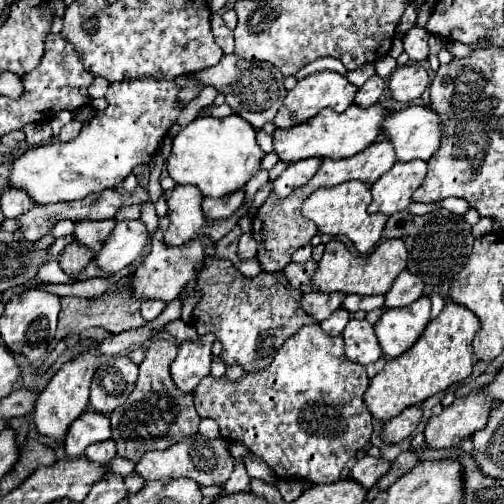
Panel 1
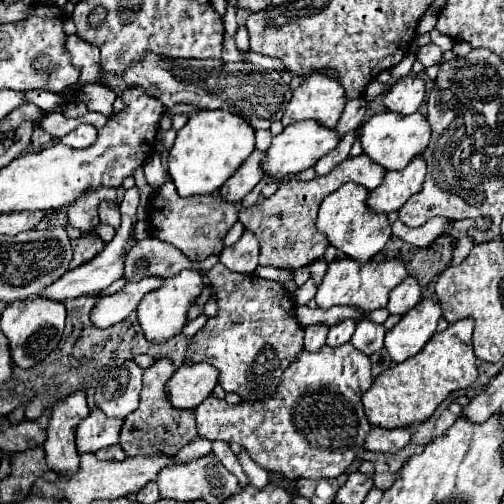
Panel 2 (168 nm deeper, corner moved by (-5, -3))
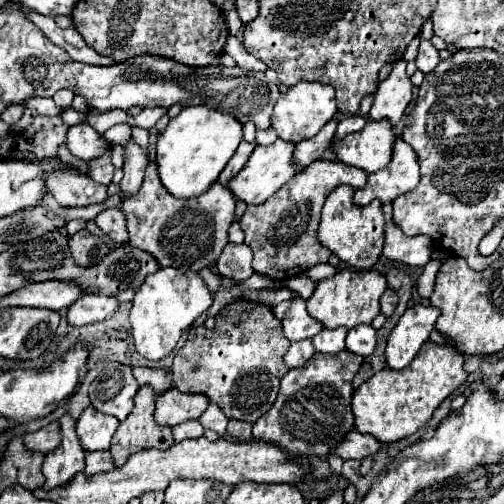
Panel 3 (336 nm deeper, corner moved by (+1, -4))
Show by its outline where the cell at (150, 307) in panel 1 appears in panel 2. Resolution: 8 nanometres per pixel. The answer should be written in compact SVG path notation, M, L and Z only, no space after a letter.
M182 270L178 276L166 278L166 284L150 294L146 294L138 306L138 322L146 334L146 338L162 342L176 334L180 334L182 326L186 324L186 312L196 300L196 296L202 292L202 276L196 270Z

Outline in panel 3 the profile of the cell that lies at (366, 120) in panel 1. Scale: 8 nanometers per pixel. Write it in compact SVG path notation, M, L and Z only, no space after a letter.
M280 139L268 147L258 145L254 149L254 153L250 155L248 163L238 171L238 175L234 175L228 181L228 189L232 191L232 195L236 199L244 201L246 205L266 203L268 197L272 197L282 185L286 185L286 181L290 181L296 175L296 165L292 165L292 147L294 147L294 143L280 141Z

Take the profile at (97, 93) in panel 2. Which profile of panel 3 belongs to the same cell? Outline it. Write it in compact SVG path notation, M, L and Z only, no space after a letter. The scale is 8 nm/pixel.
M128 123L114 125L114 127L110 127L110 129L104 133L104 137L106 137L112 145L114 145L114 143L122 145L122 141L128 141L131 137L131 126Z

